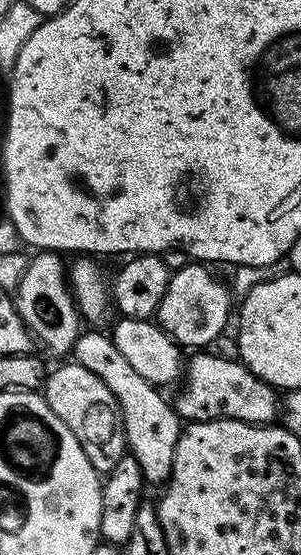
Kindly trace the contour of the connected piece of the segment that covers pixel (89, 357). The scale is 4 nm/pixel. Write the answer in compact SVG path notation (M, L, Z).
M85 331L73 344L72 360L76 364L87 367L87 371L99 375L107 387L111 387L111 395L117 400L117 410L121 413L121 422L125 428L125 444L128 452L139 463L141 474L150 486L160 486L168 481L173 470L175 447L181 438L183 418L176 408L164 397L158 386L148 382L142 375L127 363L126 356L115 347L112 336L108 332Z

